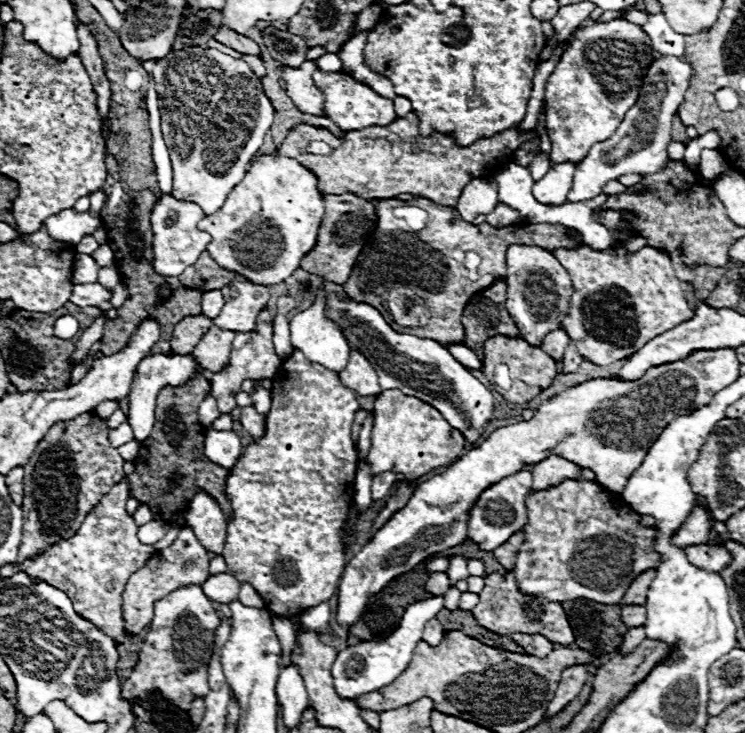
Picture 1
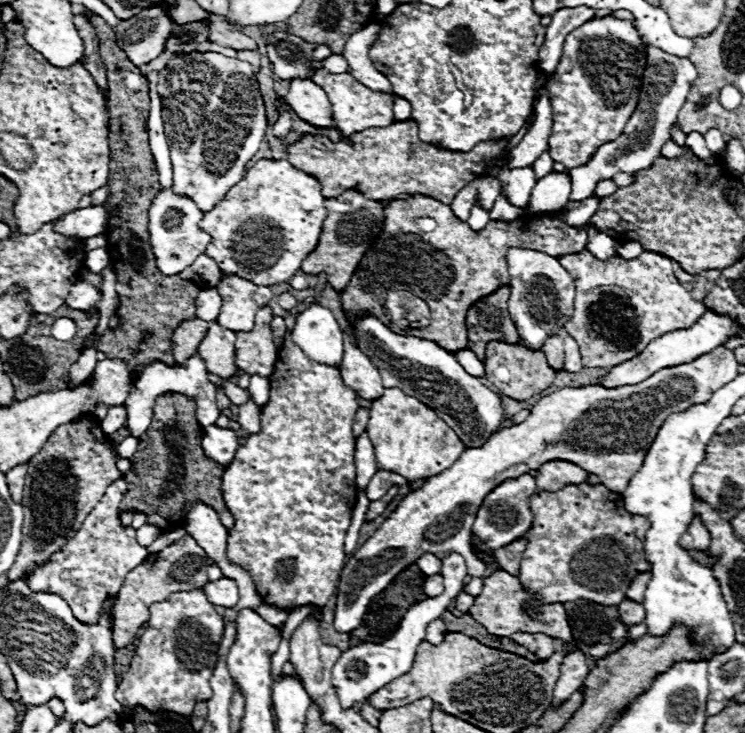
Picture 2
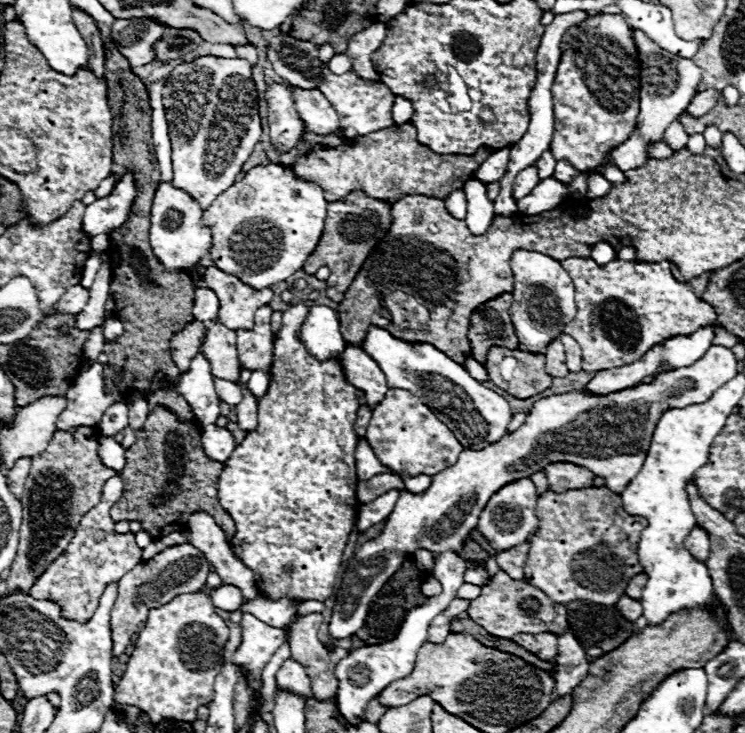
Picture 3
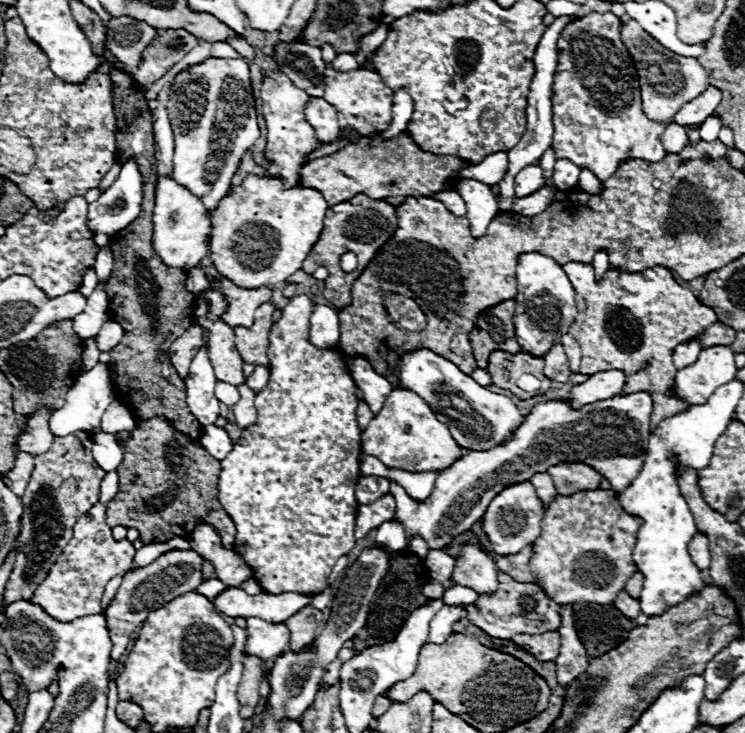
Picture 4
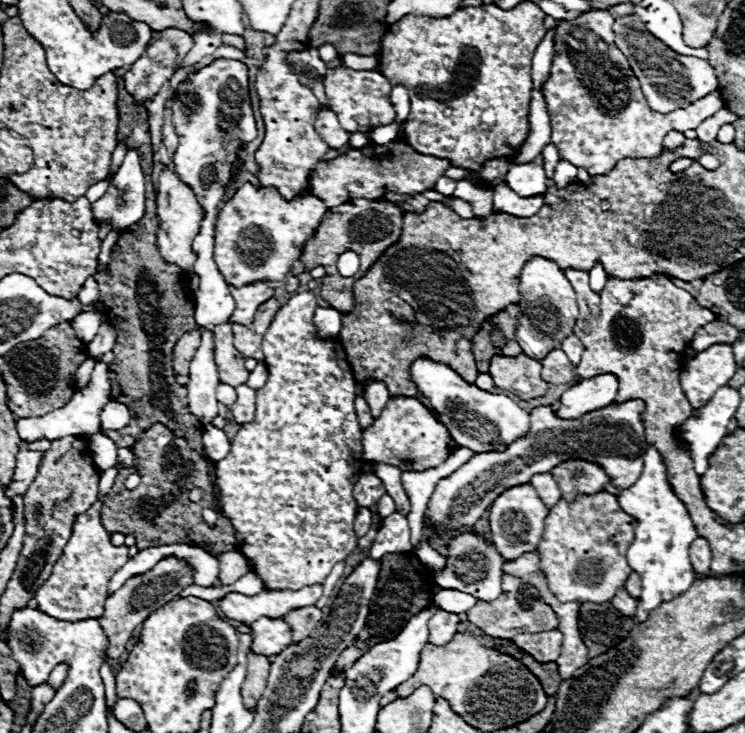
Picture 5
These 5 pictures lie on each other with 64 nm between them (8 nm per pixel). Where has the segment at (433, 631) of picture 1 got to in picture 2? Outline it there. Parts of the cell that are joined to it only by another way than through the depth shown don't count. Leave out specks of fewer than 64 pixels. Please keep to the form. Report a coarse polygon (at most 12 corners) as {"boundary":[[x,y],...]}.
{"boundary":[[442,620],[426,626],[426,638],[430,644],[440,644],[448,630]]}

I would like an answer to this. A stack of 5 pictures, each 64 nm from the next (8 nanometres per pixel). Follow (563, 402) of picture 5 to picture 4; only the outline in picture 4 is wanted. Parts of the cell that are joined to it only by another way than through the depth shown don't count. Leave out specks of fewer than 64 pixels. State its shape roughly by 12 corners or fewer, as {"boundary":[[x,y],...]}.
{"boundary":[[622,370],[596,372],[568,400],[574,408],[622,392]]}

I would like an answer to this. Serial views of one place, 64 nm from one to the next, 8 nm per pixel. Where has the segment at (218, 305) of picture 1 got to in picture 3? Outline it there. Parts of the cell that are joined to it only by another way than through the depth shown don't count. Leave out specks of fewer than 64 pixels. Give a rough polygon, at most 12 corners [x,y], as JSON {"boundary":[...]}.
{"boundary":[[198,288],[194,318],[208,322],[218,316],[218,296]]}

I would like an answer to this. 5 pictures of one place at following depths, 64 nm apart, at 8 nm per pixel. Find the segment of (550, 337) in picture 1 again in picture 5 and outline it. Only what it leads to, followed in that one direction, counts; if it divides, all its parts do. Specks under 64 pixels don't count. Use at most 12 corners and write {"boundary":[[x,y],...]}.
{"boundary":[[562,348],[542,360],[542,378],[550,384],[568,384],[576,368]]}

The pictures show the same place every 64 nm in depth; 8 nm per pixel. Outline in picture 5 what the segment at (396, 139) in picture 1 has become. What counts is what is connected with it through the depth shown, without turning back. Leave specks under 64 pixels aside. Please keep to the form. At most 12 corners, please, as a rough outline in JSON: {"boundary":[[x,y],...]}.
{"boundary":[[406,140],[370,142],[316,164],[328,208],[434,190],[452,162]]}

